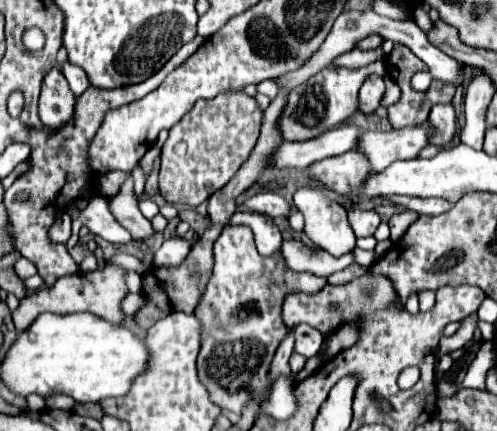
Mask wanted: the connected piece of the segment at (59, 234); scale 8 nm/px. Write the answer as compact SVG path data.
M61 213L55 219L49 233L51 233L51 239L55 239L55 243L65 243L69 239L69 235L71 235L71 217L67 213Z

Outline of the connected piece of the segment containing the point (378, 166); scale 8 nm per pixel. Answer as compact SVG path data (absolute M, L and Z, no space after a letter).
M425 121L421 125L393 129L387 133L367 131L361 135L361 143L357 149L367 155L375 171L383 171L393 161L407 161L417 159L419 151L431 143L431 137L437 133L437 129Z

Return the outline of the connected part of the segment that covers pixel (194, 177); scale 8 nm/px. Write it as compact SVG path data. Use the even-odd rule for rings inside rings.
M225 91L213 99L201 99L169 129L161 153L159 189L167 203L197 207L219 187L225 187L257 143L263 111L245 91Z

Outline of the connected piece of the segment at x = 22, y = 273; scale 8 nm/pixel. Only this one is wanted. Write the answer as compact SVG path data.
M19 257L19 259L17 259L17 263L15 263L15 273L17 273L21 279L27 279L27 277L35 275L35 273L37 273L37 269L35 269L35 265L33 265L29 259Z

